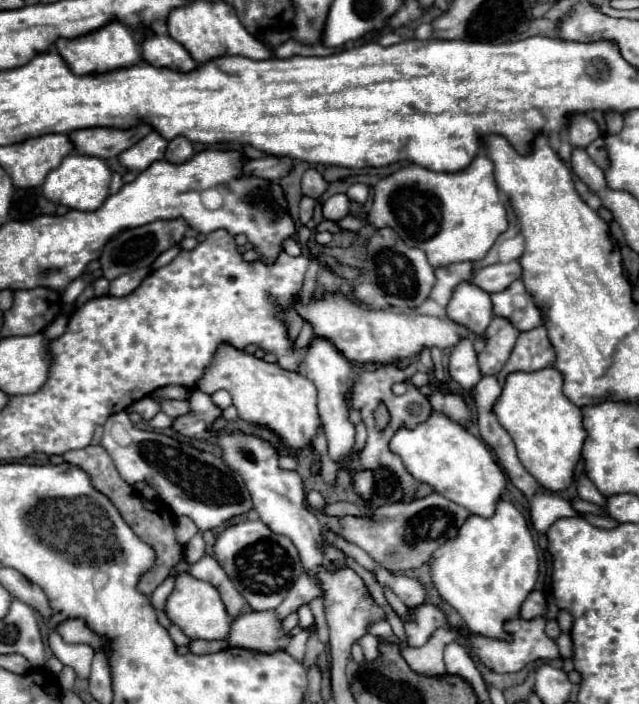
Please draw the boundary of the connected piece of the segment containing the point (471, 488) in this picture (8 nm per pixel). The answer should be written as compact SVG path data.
M433 409L427 421L415 427L399 427L389 441L389 449L401 457L405 469L419 483L431 485L437 493L463 505L473 515L491 517L495 513L495 503L501 499L507 479L491 457L489 447L463 425L447 419L447 415Z

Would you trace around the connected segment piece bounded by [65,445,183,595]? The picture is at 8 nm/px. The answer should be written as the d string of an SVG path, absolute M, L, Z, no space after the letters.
M89 445L89 447L77 449L77 451L69 451L69 453L65 453L65 461L71 463L71 465L75 465L75 467L79 467L79 469L83 469L83 471L89 475L91 485L93 485L99 493L103 493L103 495L107 495L107 497L111 499L111 503L119 509L121 517L123 517L125 523L135 531L135 535L137 535L143 543L147 543L149 547L153 547L153 551L155 551L155 565L141 577L141 581L139 581L139 585L137 585L137 589L139 589L141 593L151 595L151 593L155 591L155 587L167 579L171 567L183 557L183 547L175 541L175 531L173 531L175 525L173 525L173 517L169 515L169 507L161 505L161 503L151 503L151 501L145 501L143 497L139 497L139 495L119 477L117 469L115 469L115 465L113 465L113 461L111 461L111 457L107 455L107 451L105 451L101 445L97 445L97 447L91 447L91 445Z

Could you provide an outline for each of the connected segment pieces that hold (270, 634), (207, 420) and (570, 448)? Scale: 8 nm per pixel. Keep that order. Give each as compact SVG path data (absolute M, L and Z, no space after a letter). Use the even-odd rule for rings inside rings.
M251 611L239 615L227 637L229 647L243 647L259 653L273 653L285 649L289 637L281 631L281 621L275 617L273 611Z
M199 389L191 391L189 403L191 411L183 417L177 417L173 421L173 429L187 437L197 437L197 439L213 437L211 433L207 433L207 427L211 427L211 423L221 415L221 409L215 407L211 397Z
M545 367L539 371L513 371L505 377L505 383L501 387L501 395L493 405L493 413L497 421L503 425L503 429L511 435L515 447L517 447L517 457L521 465L549 491L561 491L567 489L573 481L573 469L581 457L581 449L585 443L585 429L581 425L581 409L573 405L565 393L563 393L563 377L557 369Z

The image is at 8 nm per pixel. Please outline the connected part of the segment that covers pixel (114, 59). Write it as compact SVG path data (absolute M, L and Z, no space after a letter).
M111 21L105 27L91 31L83 37L75 37L75 39L61 37L55 41L55 47L57 47L59 55L63 55L63 59L71 67L71 71L75 71L77 75L89 75L91 71L95 71L95 73L113 71L115 67L129 67L129 65L135 65L141 61L139 45L133 41L127 25L123 25L119 21Z

